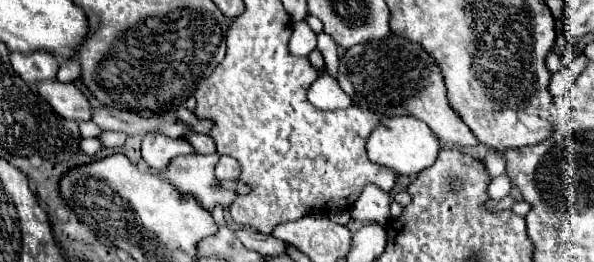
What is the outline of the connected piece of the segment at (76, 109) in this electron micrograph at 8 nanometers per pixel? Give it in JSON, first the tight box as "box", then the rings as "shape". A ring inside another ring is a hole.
{"box":[36,80,92,120],"shape":[[[58,80],[52,82],[40,82],[36,86],[50,104],[54,104],[54,110],[60,116],[66,116],[70,120],[92,120],[92,106],[86,98],[86,94],[76,84],[62,84]]]}

